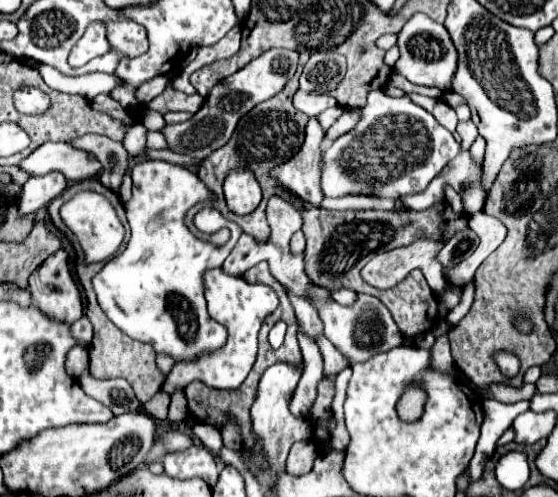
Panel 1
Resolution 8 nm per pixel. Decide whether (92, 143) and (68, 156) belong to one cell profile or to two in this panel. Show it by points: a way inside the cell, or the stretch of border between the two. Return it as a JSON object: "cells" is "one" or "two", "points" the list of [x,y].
{"cells":"two","points":[[69,143],[70,145],[73,145],[77,150],[93,155],[95,158],[97,158],[97,160],[100,160],[100,162]]}

